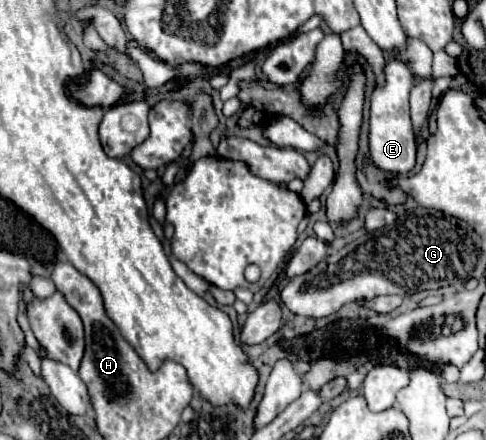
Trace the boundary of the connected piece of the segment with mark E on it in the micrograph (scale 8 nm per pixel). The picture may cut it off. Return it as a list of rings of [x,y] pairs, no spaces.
[[[390,58],[386,64],[386,84],[372,92],[370,100],[370,158],[374,166],[386,174],[408,174],[416,164],[416,140],[412,136],[412,124],[408,116],[408,94],[414,86],[412,72],[398,58]]]

